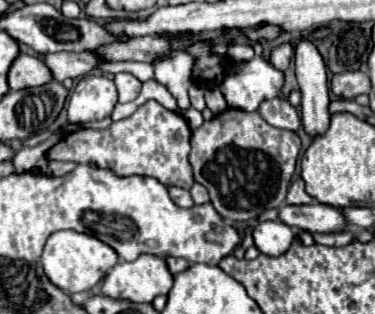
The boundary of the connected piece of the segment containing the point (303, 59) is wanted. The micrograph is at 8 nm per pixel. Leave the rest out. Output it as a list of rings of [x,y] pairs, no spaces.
[[[308,37],[296,39],[296,77],[302,93],[302,125],[310,137],[326,133],[330,127],[328,75],[322,55]]]

